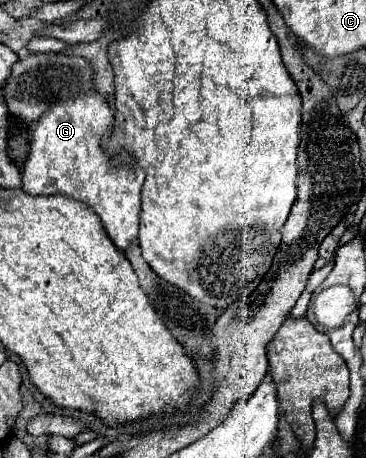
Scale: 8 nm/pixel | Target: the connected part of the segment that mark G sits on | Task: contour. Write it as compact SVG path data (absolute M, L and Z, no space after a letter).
M97 91L55 103L33 129L31 153L23 167L21 189L29 195L61 193L89 205L101 219L113 245L119 251L125 251L137 241L141 213L139 195L145 172L137 163L129 162L133 161L131 155L119 153L117 157L111 157L103 151L101 137L111 133L111 125L113 113L105 97Z

